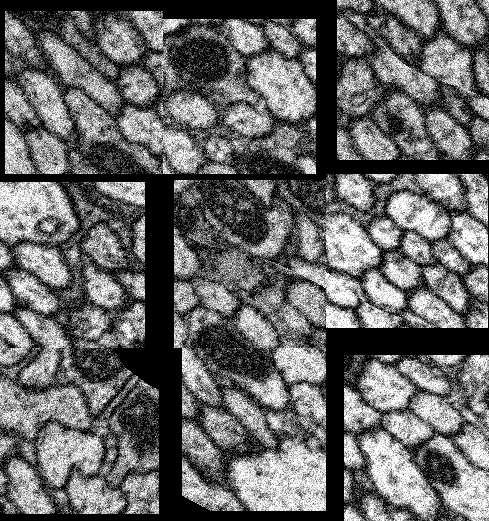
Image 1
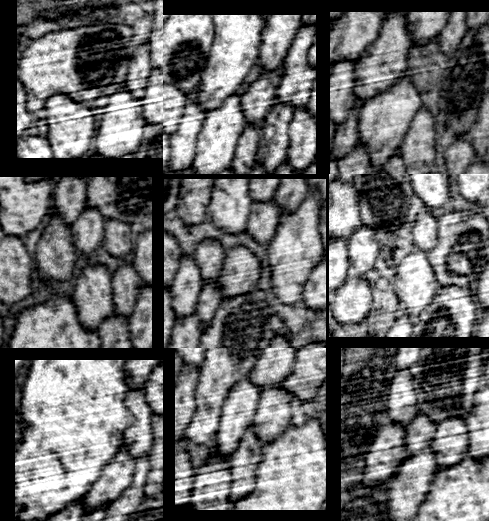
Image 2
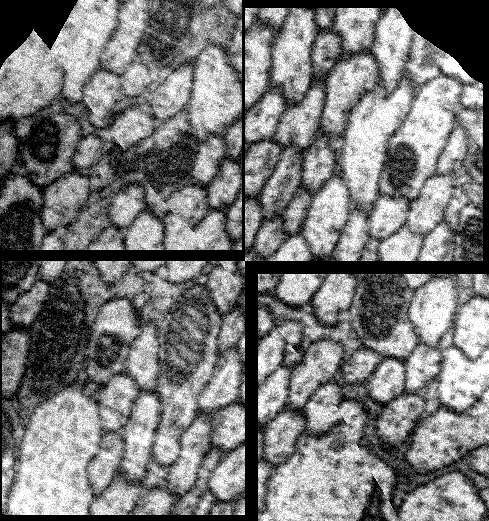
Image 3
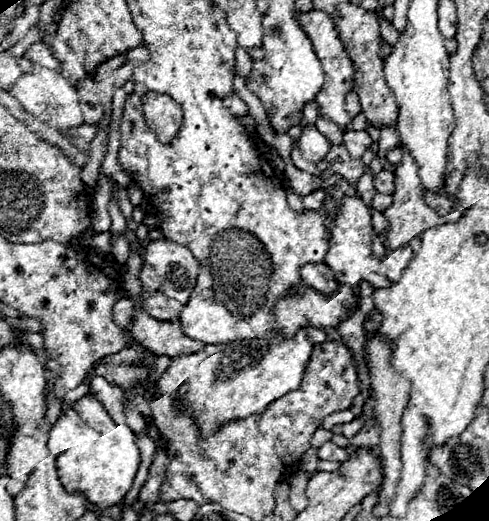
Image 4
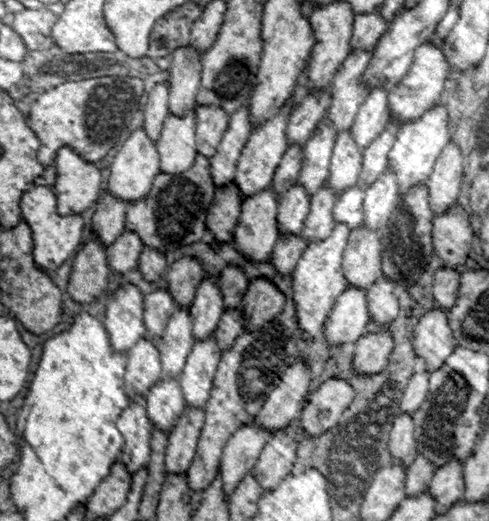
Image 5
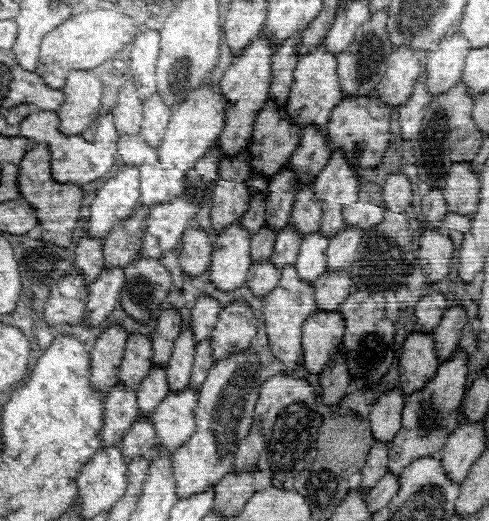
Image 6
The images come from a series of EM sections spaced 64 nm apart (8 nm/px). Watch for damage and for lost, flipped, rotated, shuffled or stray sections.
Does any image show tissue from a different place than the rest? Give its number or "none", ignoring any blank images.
4

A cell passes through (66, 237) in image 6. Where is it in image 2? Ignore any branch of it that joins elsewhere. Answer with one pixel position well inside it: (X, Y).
(1, 261)

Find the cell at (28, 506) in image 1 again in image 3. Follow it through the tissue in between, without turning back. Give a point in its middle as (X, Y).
(432, 310)

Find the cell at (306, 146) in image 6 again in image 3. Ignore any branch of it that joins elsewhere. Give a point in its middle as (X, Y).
(259, 121)

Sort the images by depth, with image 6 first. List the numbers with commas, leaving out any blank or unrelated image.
6, 1, 3, 2, 5

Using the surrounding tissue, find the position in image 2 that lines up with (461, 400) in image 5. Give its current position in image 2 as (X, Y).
(450, 331)

